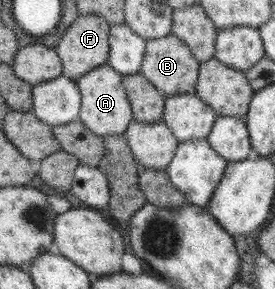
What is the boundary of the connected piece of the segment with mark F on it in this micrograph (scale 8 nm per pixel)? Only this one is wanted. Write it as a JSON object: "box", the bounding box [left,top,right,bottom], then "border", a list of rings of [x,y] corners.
{"box":[55,16,111,80],"border":[[[78,16],[78,18],[64,30],[62,40],[56,44],[55,49],[63,61],[63,76],[78,80],[92,70],[105,66],[111,56],[111,23],[103,16]]]}

